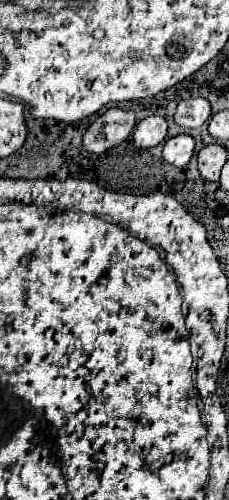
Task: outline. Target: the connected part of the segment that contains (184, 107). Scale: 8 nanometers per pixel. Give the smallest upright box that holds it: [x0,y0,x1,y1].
[175,98,211,128]

